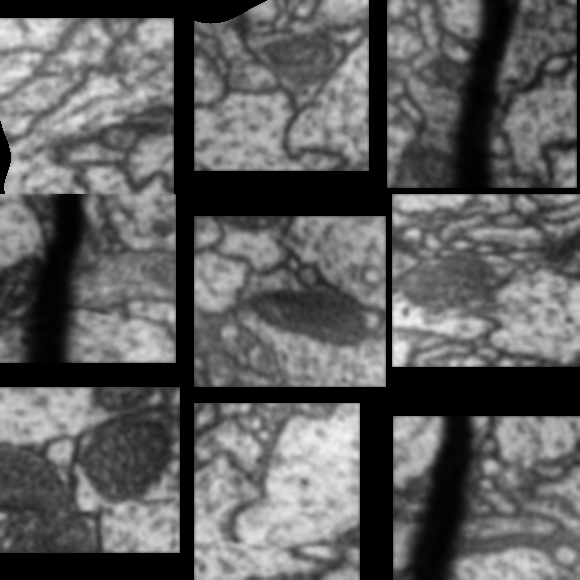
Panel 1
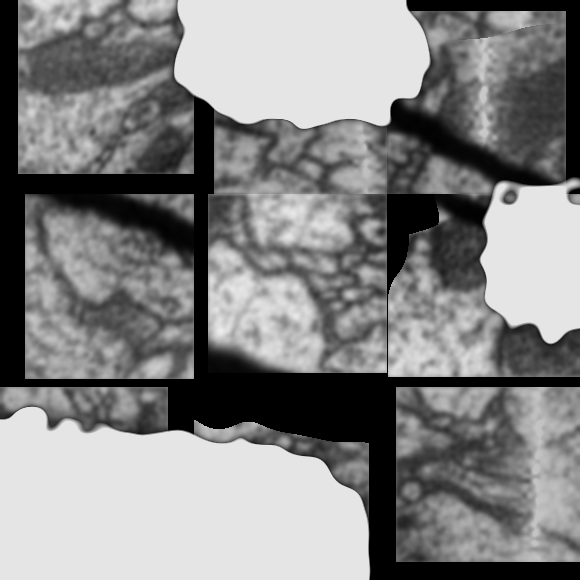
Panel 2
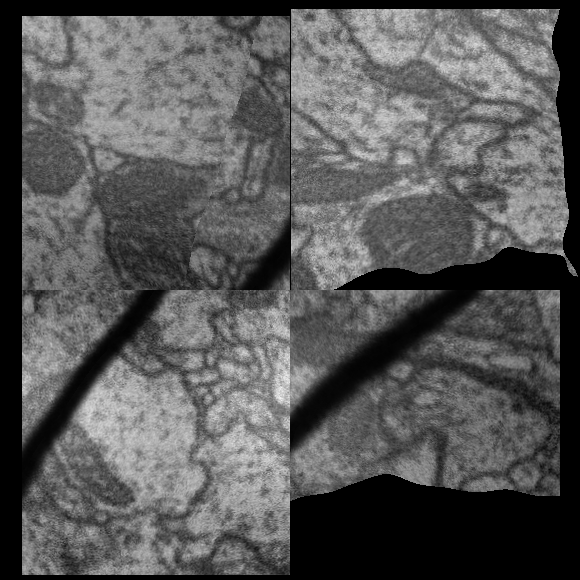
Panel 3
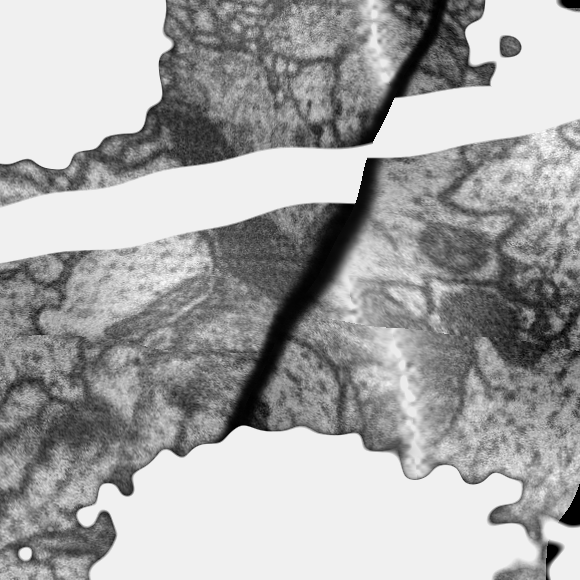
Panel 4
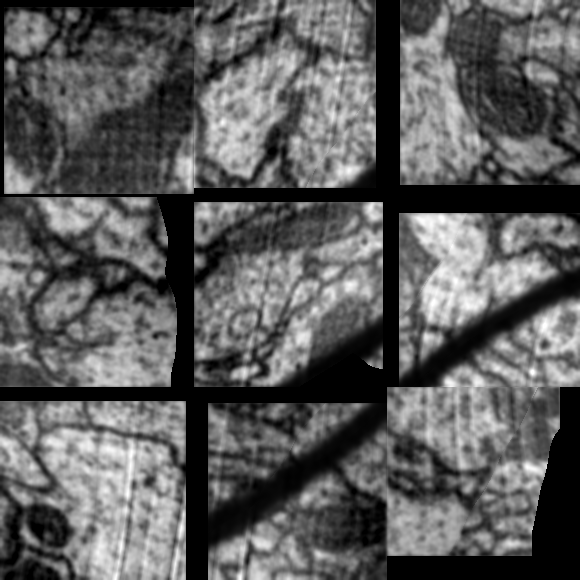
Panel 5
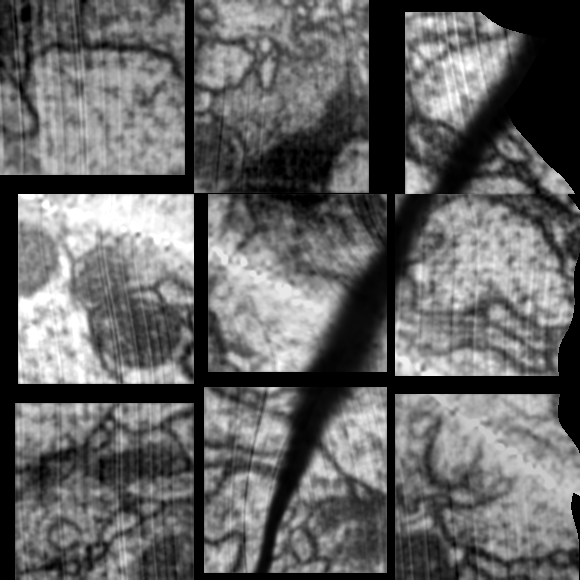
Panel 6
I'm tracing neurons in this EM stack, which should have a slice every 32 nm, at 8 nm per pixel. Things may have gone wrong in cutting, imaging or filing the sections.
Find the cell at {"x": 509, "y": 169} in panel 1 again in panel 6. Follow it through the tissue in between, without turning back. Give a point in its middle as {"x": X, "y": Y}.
{"x": 200, "y": 102}

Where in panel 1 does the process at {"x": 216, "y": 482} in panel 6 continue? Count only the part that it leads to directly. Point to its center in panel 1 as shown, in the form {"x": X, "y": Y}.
{"x": 566, "y": 555}

